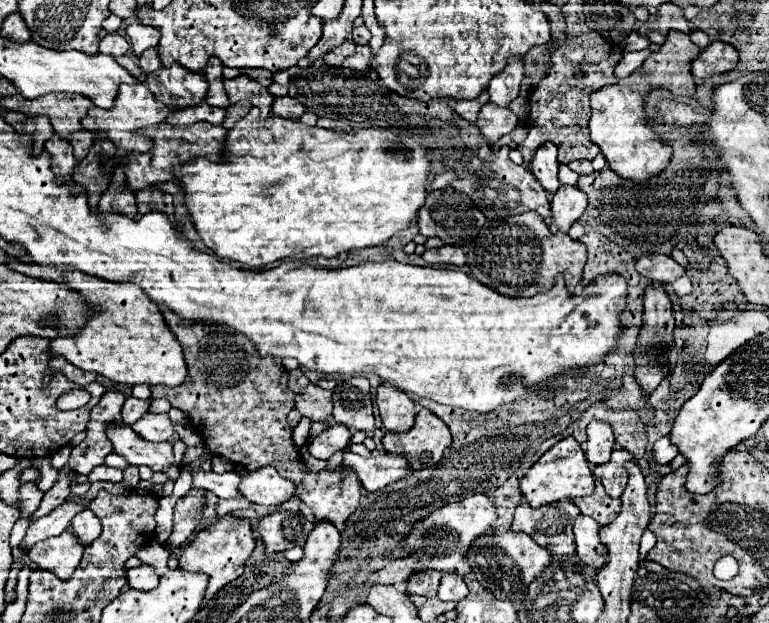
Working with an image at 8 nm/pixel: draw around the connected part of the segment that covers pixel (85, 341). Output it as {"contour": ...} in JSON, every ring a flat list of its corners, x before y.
{"contour":[[7,257,7,265,13,271,35,279,65,283,69,289,77,291,95,311,95,315,87,319,85,327,77,335,49,339,49,353,53,357,65,357,69,363,83,371,95,371,111,381,125,385,161,383,175,387,187,377,183,349,171,335,159,307,151,299,147,299,141,287,131,283,111,283,99,277,91,277,73,267,65,271,61,267,39,267,37,263,23,263,15,257]]}

